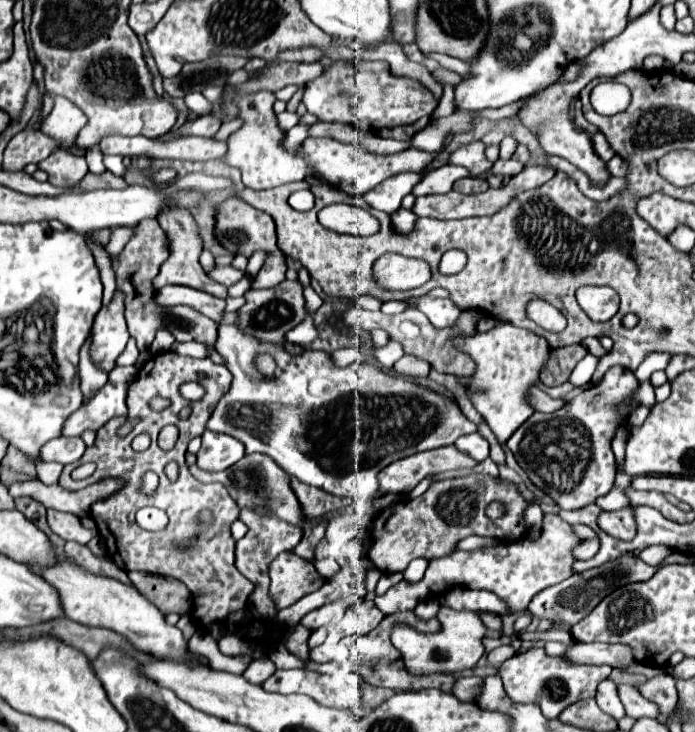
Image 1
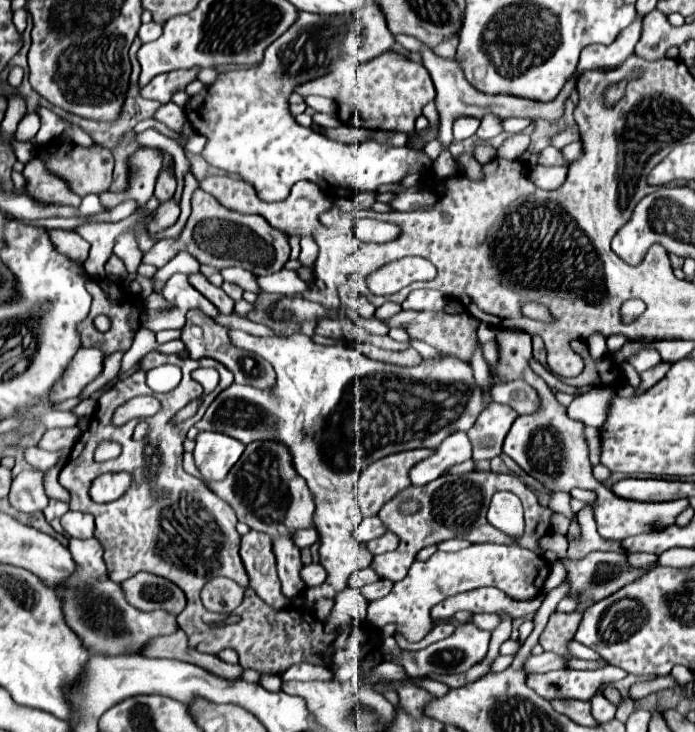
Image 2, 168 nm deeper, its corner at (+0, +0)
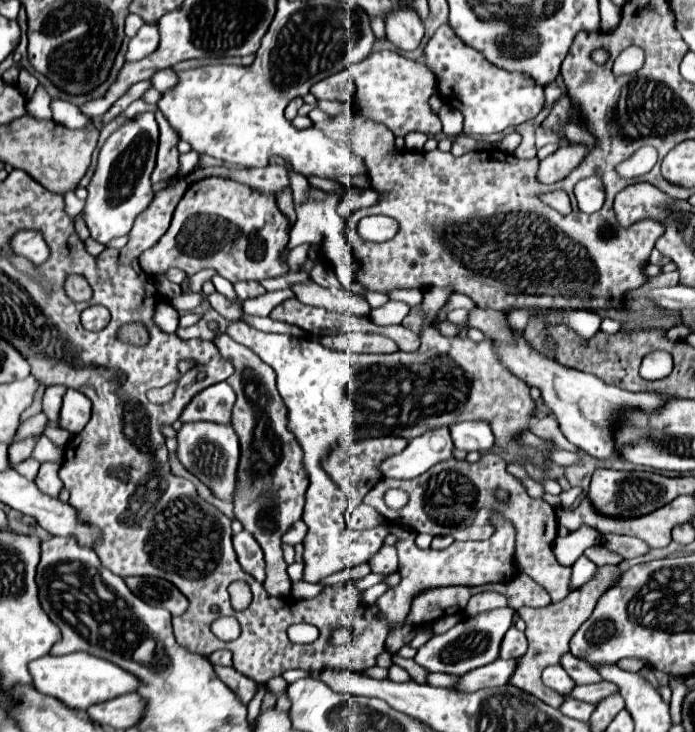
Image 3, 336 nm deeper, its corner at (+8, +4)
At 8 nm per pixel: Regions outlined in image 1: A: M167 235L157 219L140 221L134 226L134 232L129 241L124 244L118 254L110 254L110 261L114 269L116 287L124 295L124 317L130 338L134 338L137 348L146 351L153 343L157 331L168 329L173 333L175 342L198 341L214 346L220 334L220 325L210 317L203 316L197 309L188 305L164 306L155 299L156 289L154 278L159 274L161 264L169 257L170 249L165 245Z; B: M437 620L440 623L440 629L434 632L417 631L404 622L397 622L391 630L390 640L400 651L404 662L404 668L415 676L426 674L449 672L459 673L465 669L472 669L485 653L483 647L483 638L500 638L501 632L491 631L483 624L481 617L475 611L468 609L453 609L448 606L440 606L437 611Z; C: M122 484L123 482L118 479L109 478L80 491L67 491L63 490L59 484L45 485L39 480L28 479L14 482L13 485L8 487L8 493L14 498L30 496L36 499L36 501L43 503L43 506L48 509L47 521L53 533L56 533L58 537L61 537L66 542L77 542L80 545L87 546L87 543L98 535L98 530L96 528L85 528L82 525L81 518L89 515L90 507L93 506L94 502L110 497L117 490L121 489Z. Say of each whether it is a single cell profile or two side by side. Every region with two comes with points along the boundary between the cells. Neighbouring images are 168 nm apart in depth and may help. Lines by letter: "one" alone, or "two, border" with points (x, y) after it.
A: one
B: one
C: two, border (48, 509), (54, 508), (71, 512), (80, 518)

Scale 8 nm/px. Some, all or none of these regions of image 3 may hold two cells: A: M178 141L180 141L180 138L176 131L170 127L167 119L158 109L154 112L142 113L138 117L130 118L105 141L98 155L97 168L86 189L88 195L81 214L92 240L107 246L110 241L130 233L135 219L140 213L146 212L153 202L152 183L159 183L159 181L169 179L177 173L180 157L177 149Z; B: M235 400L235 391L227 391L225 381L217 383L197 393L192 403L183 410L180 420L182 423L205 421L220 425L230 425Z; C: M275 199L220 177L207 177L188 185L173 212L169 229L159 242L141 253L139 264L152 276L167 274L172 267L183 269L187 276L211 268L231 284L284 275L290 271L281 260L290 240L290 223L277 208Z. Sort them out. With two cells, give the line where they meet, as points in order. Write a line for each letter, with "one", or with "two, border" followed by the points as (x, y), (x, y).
A: two, border (154, 112), (159, 134), (155, 166), (150, 175), (152, 182)
B: one
C: one

